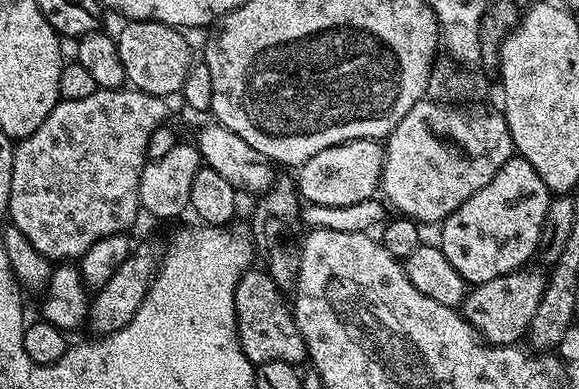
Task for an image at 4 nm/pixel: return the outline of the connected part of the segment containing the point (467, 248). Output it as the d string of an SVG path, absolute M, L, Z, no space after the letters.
M513 155L488 185L443 220L438 228L438 247L446 254L450 266L472 286L515 272L525 267L531 256L537 255L542 218L546 218L549 199L548 187L538 178L538 170L520 155Z

